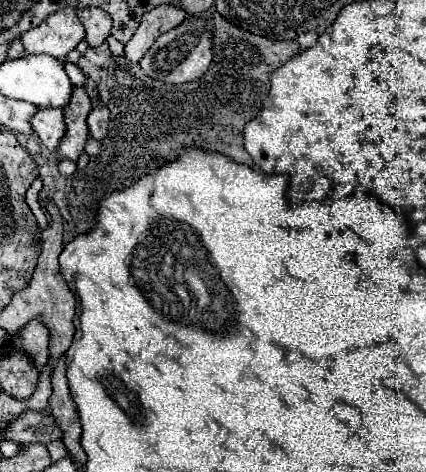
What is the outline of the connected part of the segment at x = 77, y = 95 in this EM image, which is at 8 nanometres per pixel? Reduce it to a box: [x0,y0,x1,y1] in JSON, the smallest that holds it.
[55,86,91,160]

